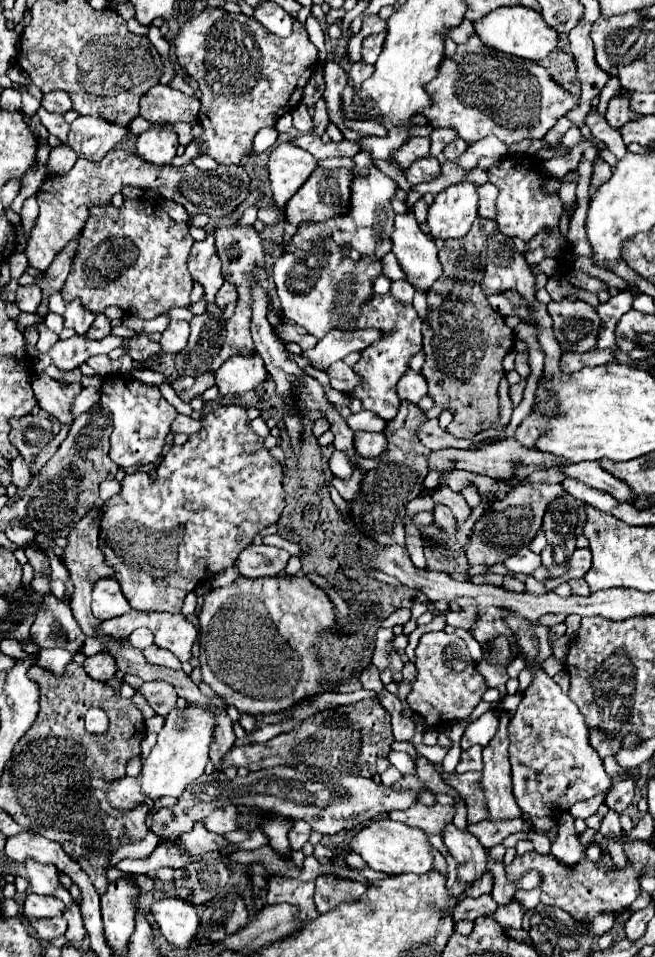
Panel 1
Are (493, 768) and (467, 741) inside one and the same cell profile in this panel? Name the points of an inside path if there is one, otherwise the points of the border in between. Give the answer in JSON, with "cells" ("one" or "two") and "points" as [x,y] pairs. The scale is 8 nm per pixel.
{"cells":"two","points":[[483,747],[486,747],[490,743],[490,740],[494,738],[496,732],[499,730],[500,720],[503,716],[503,712]]}

